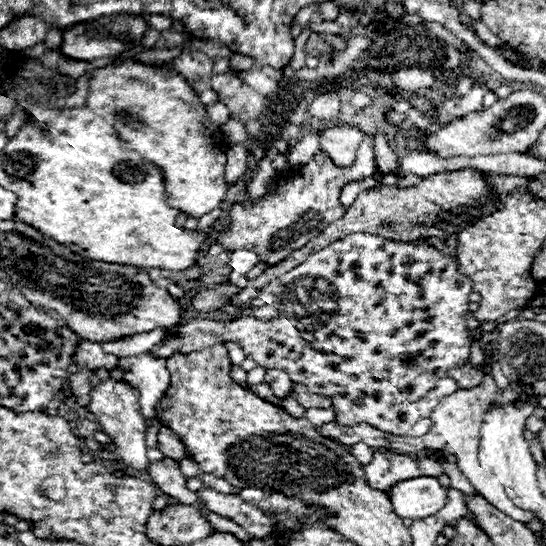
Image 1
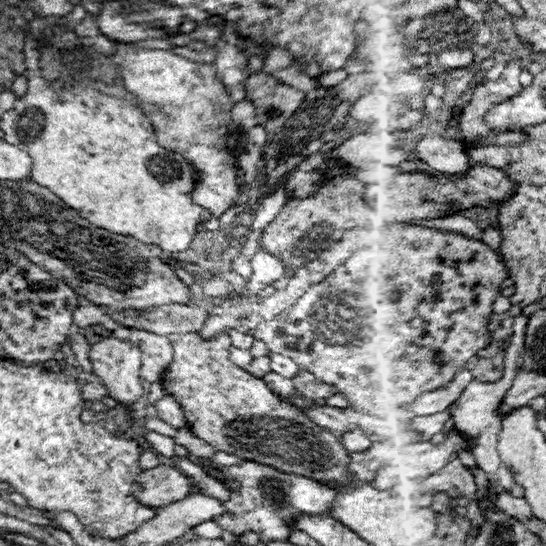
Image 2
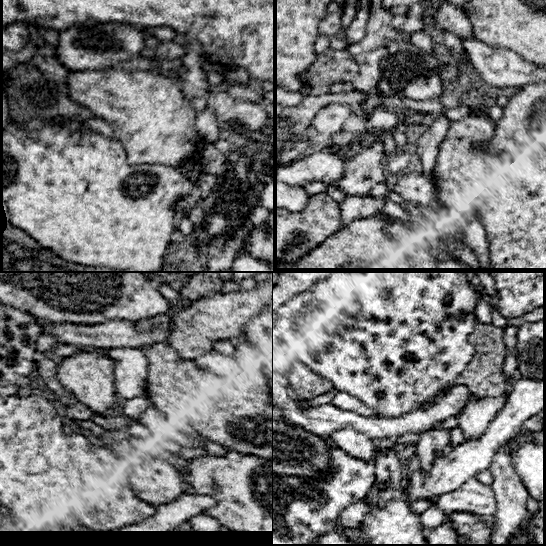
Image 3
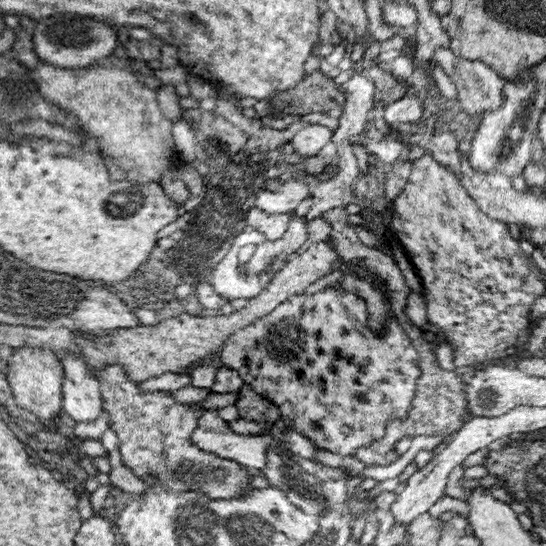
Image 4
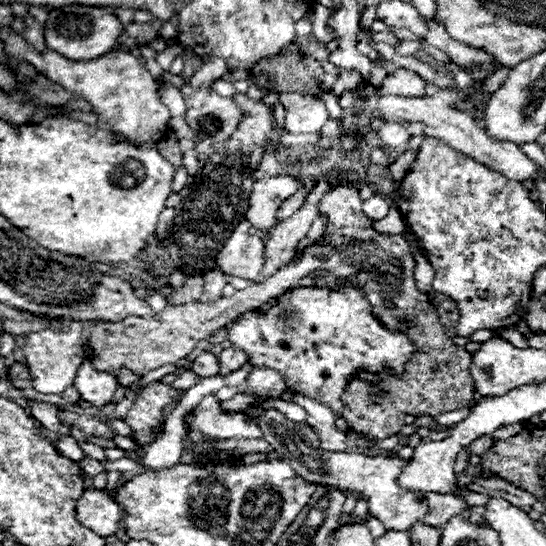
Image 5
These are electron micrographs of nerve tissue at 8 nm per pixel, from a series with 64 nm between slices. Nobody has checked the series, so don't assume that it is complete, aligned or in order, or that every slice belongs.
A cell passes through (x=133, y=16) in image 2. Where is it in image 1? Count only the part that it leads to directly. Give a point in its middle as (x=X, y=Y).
(x=108, y=36)

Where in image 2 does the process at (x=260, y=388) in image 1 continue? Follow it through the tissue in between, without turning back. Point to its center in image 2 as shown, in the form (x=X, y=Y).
(x=282, y=386)

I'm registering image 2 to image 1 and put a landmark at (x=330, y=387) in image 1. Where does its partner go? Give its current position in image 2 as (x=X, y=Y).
(x=337, y=378)

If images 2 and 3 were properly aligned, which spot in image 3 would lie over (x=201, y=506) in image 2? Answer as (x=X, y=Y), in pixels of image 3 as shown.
(x=200, y=501)

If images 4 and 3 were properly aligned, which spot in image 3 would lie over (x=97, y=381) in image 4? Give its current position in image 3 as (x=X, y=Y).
(x=144, y=368)

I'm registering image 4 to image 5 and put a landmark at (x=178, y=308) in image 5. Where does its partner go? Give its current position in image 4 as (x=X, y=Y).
(x=175, y=324)

